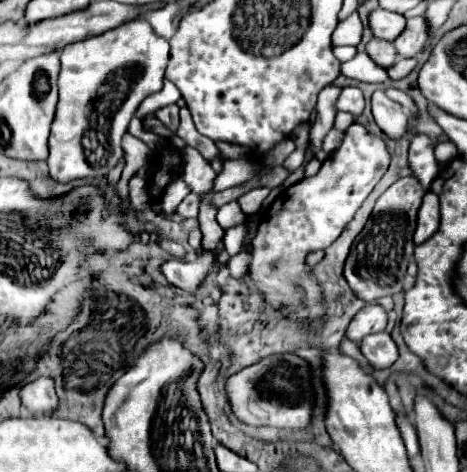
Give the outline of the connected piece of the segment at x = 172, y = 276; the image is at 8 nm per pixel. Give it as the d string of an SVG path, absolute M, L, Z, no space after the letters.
M200 250L194 262L182 262L182 260L168 260L162 266L162 272L166 280L186 292L196 292L206 276L216 270L218 264L218 254L212 250Z

